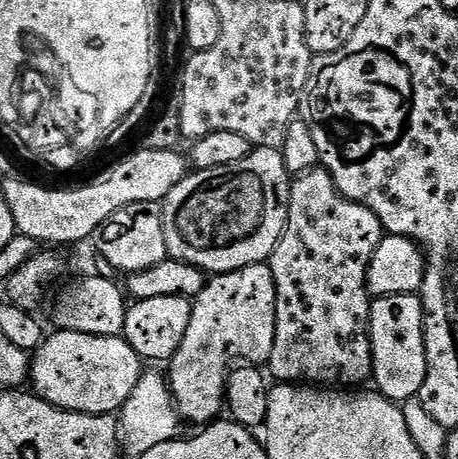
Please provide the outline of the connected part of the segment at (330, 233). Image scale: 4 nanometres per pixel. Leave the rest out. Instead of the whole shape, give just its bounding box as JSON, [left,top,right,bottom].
[268,165,384,385]

